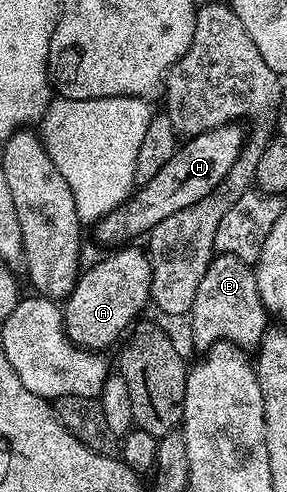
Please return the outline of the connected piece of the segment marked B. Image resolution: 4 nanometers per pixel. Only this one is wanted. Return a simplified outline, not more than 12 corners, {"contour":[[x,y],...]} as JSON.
{"contour":[[214,255],[199,282],[193,344],[256,349],[271,321],[256,271]]}

